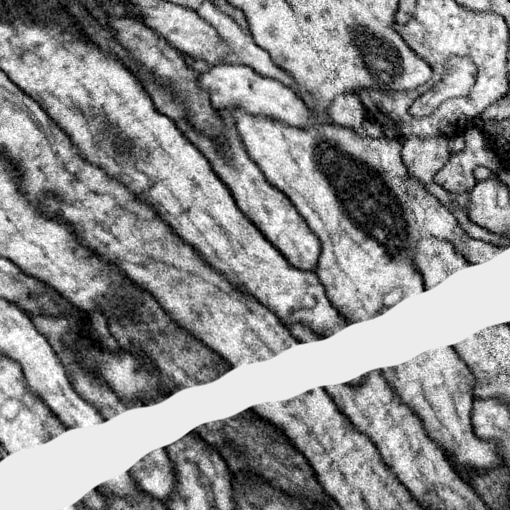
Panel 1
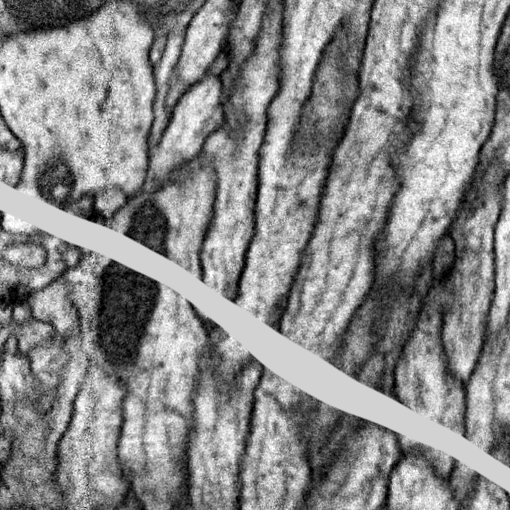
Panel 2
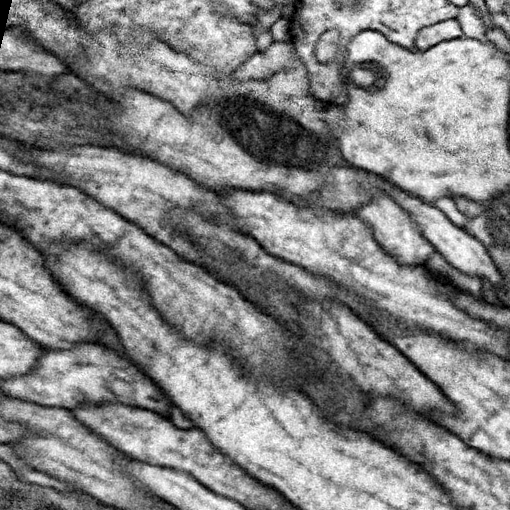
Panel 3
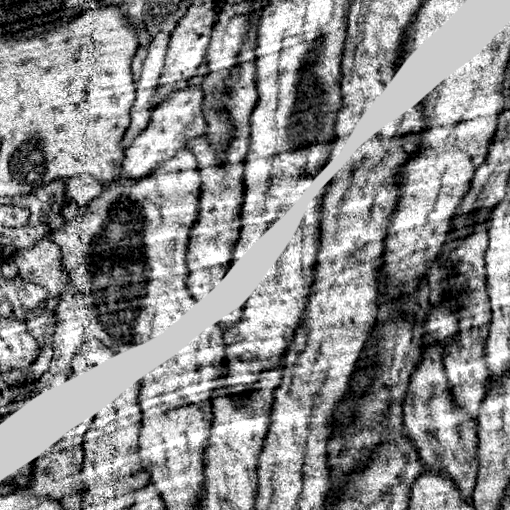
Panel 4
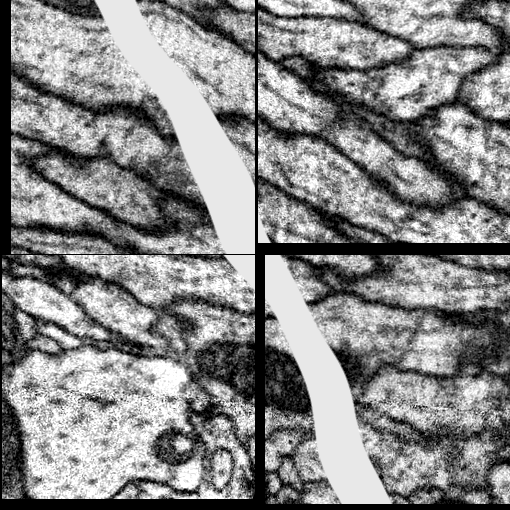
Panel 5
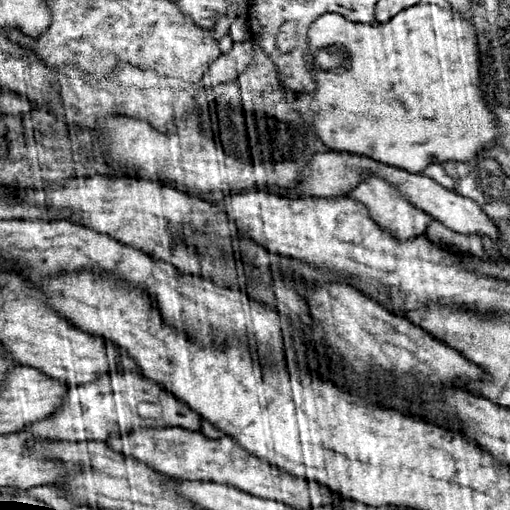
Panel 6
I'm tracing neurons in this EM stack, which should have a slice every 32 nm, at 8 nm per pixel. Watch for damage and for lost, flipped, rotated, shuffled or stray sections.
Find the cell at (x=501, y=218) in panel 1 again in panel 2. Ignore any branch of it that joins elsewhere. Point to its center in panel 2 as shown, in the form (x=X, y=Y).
(x=13, y=372)

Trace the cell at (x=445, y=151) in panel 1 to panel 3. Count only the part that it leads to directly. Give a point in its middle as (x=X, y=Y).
(x=261, y=65)

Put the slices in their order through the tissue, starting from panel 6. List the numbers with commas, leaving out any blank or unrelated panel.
6, 3, 5, 2, 4, 1

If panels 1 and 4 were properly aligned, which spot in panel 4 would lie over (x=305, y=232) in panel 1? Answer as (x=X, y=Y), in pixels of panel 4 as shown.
(x=193, y=272)

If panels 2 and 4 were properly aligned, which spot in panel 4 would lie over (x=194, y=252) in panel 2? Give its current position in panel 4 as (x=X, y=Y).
(x=177, y=250)

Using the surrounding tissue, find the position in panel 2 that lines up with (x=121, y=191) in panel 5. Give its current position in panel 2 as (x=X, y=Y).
(x=329, y=109)

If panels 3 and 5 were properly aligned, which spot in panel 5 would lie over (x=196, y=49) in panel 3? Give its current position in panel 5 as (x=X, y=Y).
(x=385, y=428)

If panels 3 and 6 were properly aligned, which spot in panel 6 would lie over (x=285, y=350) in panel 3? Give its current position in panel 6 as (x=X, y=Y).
(x=302, y=343)

